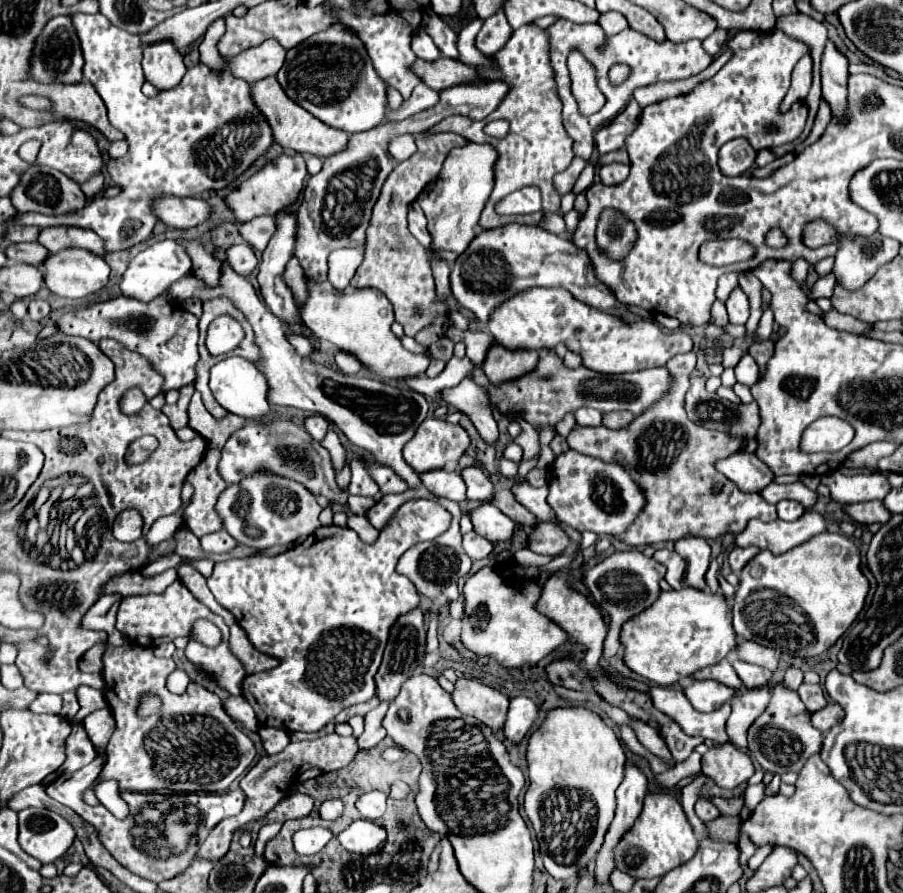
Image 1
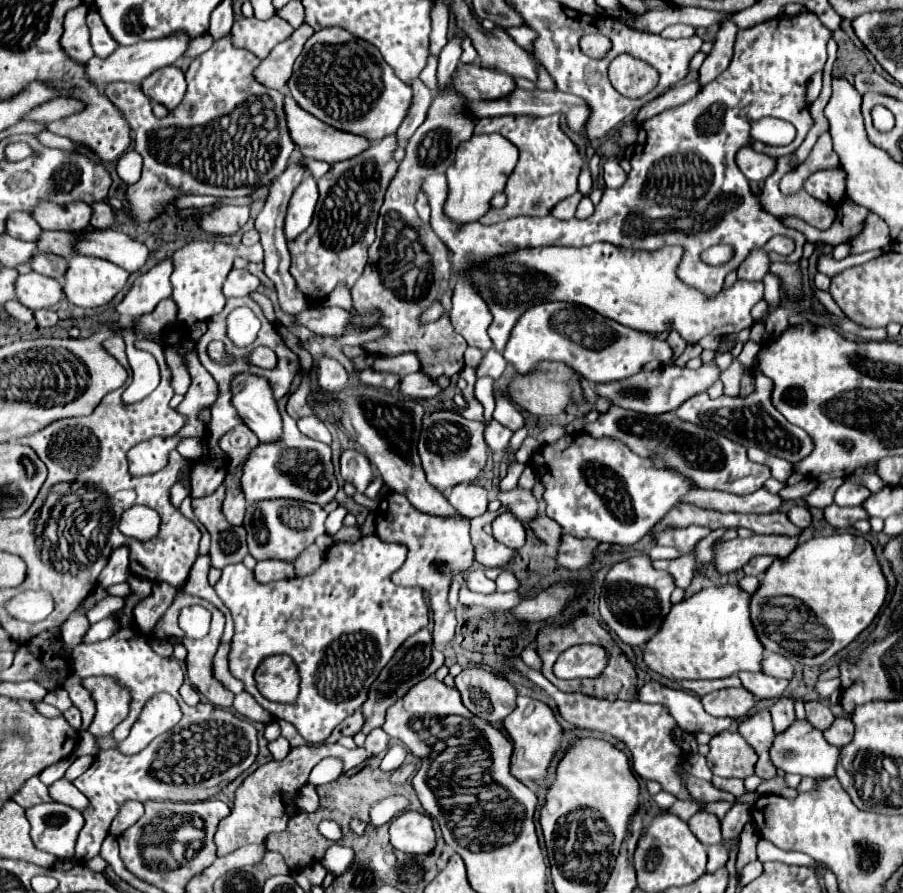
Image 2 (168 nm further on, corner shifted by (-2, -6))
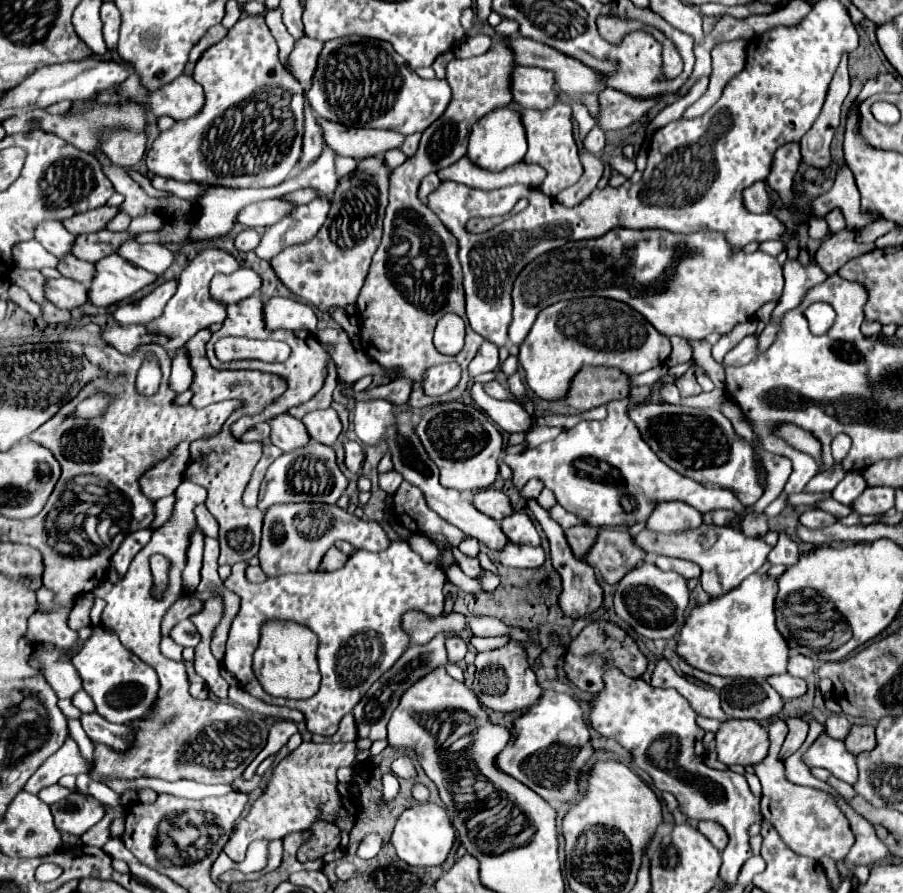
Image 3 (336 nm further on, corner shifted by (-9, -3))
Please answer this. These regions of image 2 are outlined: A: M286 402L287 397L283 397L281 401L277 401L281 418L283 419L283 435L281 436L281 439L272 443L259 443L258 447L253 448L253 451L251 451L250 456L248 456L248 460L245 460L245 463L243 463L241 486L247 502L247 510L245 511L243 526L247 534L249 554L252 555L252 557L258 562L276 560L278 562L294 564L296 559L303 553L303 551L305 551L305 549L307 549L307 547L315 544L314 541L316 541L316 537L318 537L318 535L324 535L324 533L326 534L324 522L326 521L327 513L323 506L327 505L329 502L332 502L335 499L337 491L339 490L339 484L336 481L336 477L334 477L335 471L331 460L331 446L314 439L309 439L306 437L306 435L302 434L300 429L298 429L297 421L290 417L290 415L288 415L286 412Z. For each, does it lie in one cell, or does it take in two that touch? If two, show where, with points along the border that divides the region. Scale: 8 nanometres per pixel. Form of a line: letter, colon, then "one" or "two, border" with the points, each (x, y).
A: two, border (247, 504), (272, 498), (291, 498), (316, 502), (322, 506)

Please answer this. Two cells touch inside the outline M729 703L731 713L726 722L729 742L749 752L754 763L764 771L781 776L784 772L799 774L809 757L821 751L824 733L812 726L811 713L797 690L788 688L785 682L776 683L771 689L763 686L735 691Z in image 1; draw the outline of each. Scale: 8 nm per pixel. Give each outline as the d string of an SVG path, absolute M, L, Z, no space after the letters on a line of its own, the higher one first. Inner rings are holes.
M780 681L769 689L771 699L762 715L756 718L747 732L747 752L754 763L764 771L781 776L784 772L799 774L809 757L819 753L824 733L815 729L810 721L811 713L798 696L797 690Z
M768 686L735 691L732 700L729 701L731 713L726 722L729 742L741 750L747 750L747 732L750 725L766 710L770 699Z

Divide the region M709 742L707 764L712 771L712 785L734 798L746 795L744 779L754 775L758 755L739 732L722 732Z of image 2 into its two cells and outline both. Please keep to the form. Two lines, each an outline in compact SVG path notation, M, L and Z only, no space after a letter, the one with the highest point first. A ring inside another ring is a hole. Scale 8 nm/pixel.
M722 732L709 742L707 764L713 776L746 779L754 775L758 755L739 732Z
M713 776L711 782L716 789L721 789L721 791L728 792L734 796L734 798L742 797L749 792L747 791L744 785L744 780L742 779Z

